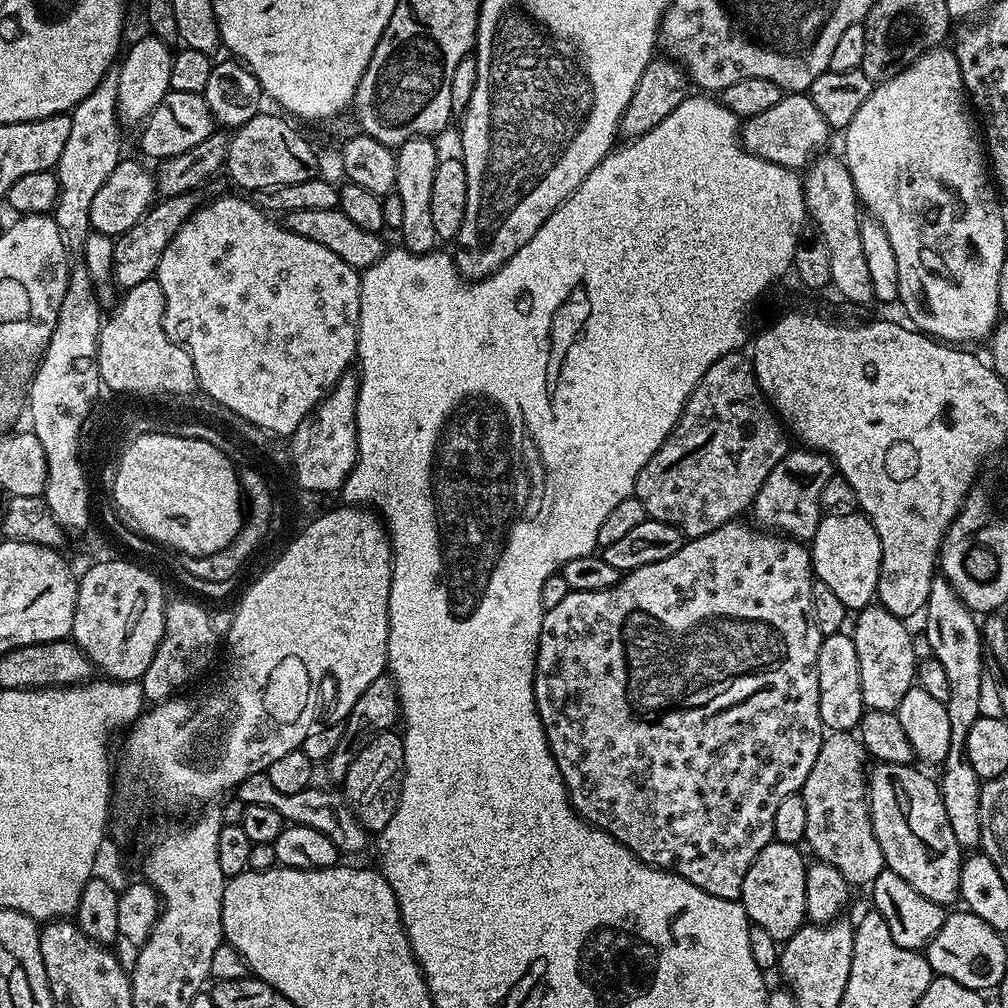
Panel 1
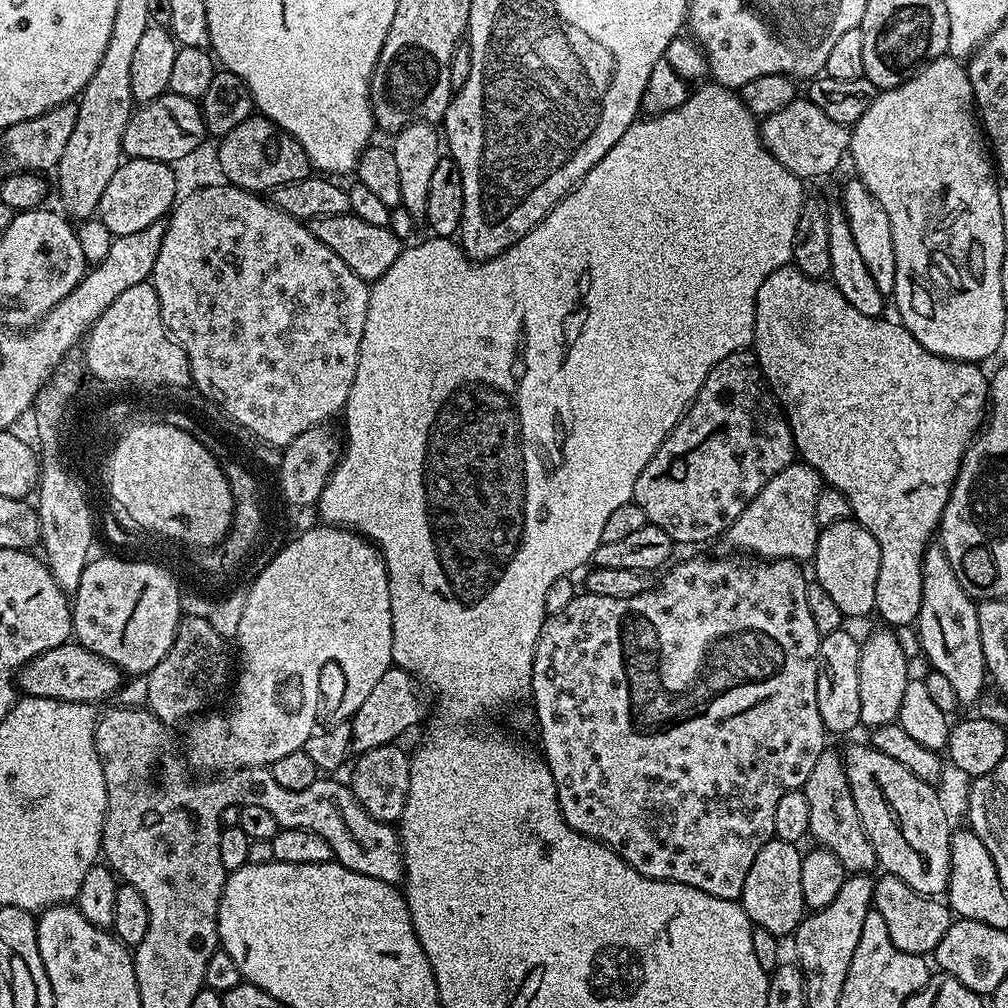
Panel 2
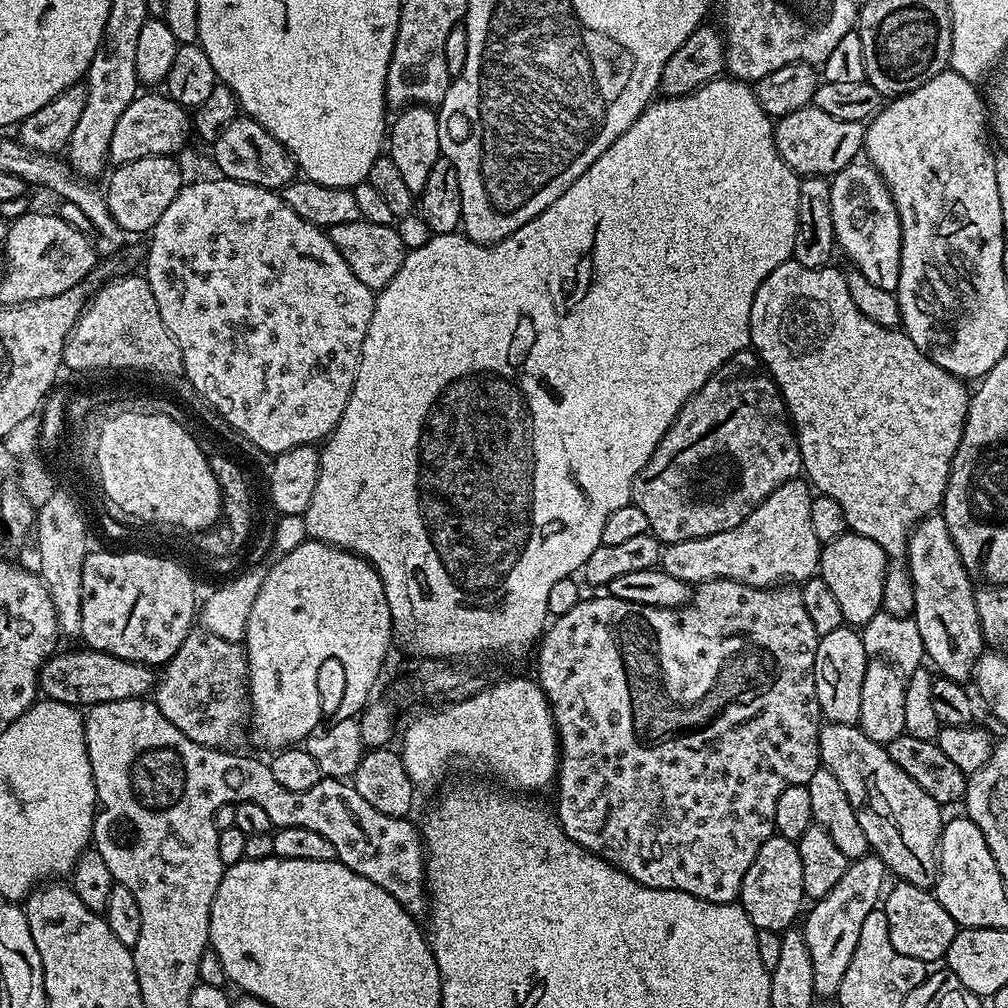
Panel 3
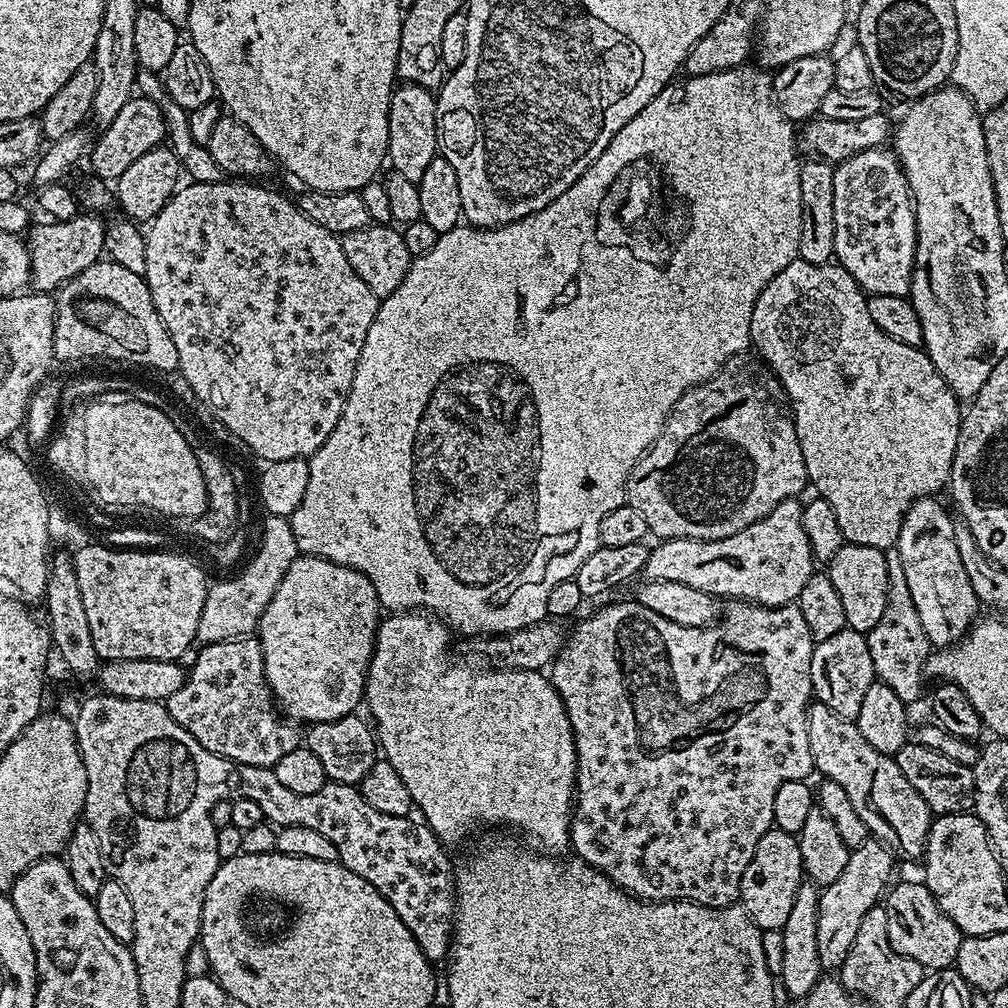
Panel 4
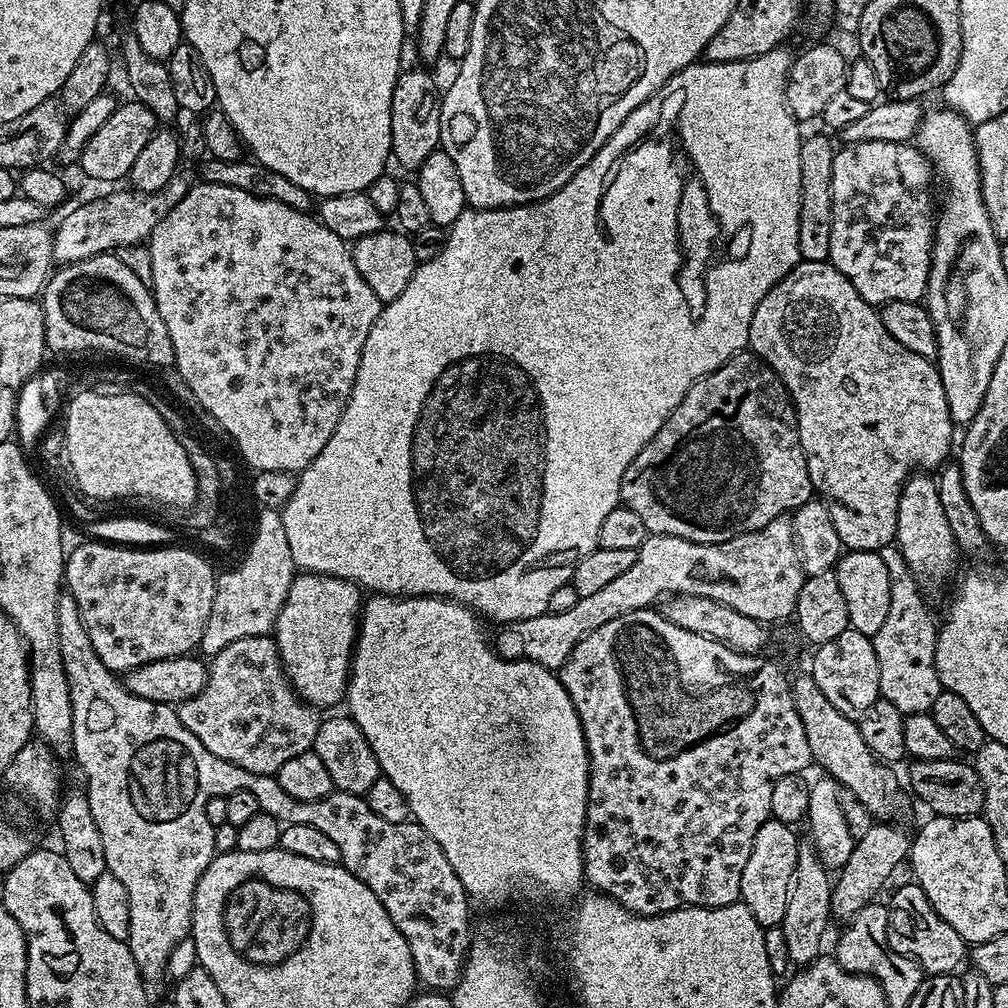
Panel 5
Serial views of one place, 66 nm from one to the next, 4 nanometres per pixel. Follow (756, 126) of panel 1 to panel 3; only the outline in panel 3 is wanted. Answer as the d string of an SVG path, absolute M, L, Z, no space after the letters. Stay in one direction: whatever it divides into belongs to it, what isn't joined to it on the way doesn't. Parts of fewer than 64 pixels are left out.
M808 105L792 114L779 117L773 127L776 149L788 166L799 176L833 176L853 163L863 151L867 132L865 123L845 122L833 118L816 105Z

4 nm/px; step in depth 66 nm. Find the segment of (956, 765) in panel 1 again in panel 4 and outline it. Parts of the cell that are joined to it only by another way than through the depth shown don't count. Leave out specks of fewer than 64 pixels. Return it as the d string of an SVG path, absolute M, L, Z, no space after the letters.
M924 496L913 502L904 512L902 530L894 549L900 556L920 623L931 645L936 648L959 643L975 623L978 616L976 612L980 610L979 600L962 566L955 541L957 521L953 513L949 512L932 496Z

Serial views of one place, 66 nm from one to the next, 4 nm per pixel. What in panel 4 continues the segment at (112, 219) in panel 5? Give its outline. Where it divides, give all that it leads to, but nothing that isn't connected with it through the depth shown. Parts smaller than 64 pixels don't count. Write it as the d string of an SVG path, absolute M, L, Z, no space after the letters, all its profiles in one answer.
M78 214L69 220L52 220L48 224L40 224L36 229L31 229L32 237L27 237L28 253L32 259L31 287L35 291L45 294L55 293L70 278L82 274L90 265L101 259L104 252L104 226L105 221L96 214Z

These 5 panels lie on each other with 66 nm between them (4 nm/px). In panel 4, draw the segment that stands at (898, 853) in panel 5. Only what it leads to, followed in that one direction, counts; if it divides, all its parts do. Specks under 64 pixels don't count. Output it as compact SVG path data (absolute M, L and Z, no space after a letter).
M869 838L862 842L862 846L849 851L841 876L821 891L818 906L818 958L825 969L836 970L846 962L846 954L850 954L850 946L854 942L854 934L858 934L862 918L881 903L893 879L892 860L894 853L887 845Z

